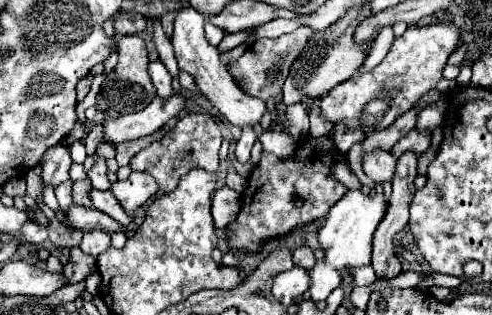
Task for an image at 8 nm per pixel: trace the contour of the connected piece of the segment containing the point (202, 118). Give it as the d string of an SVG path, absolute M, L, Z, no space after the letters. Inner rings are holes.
M189 113L181 117L175 129L169 131L161 141L139 151L131 159L131 169L153 175L155 181L159 183L161 193L169 193L177 187L179 179L195 167L207 171L219 171L219 145L221 145L221 129L215 117L211 117L209 113Z

